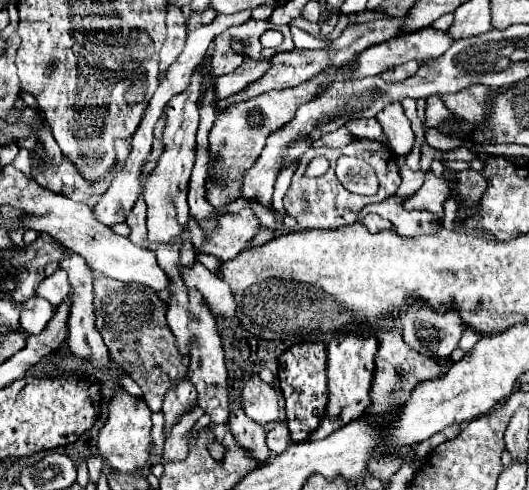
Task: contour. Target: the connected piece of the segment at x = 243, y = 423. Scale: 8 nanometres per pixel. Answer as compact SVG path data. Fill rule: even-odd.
M239 404L239 406L235 406L231 410L227 424L229 424L235 440L239 440L239 444L243 444L243 448L251 450L263 462L267 462L271 458L271 450L265 444L265 430L263 430L263 426L259 422L251 420L245 414L243 404Z

